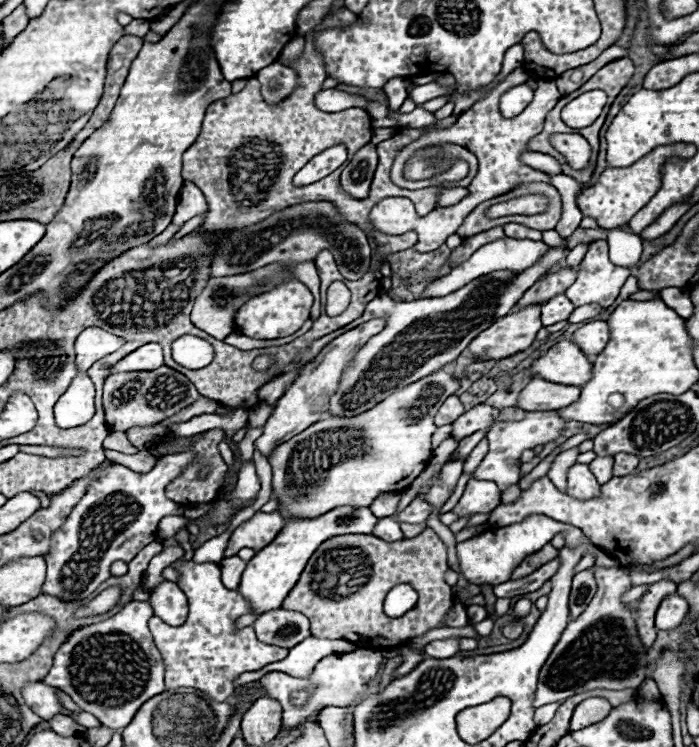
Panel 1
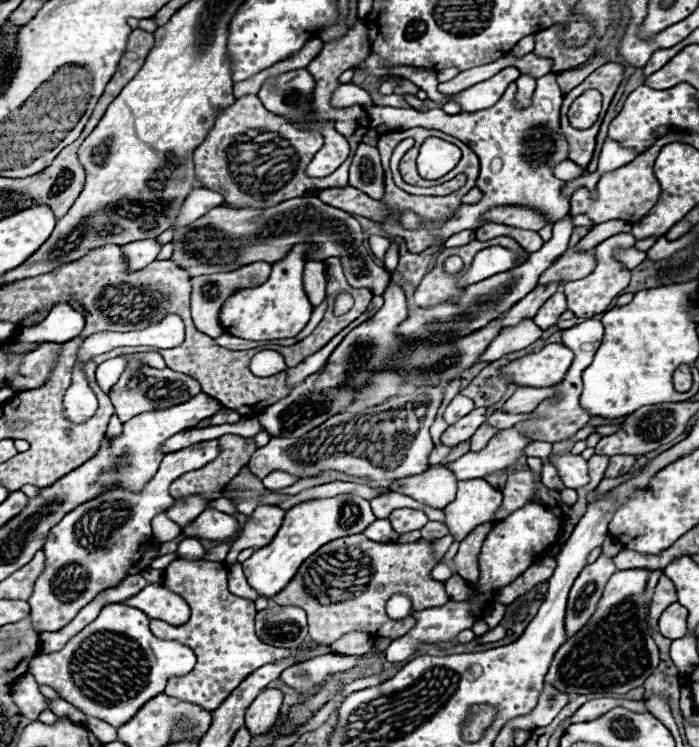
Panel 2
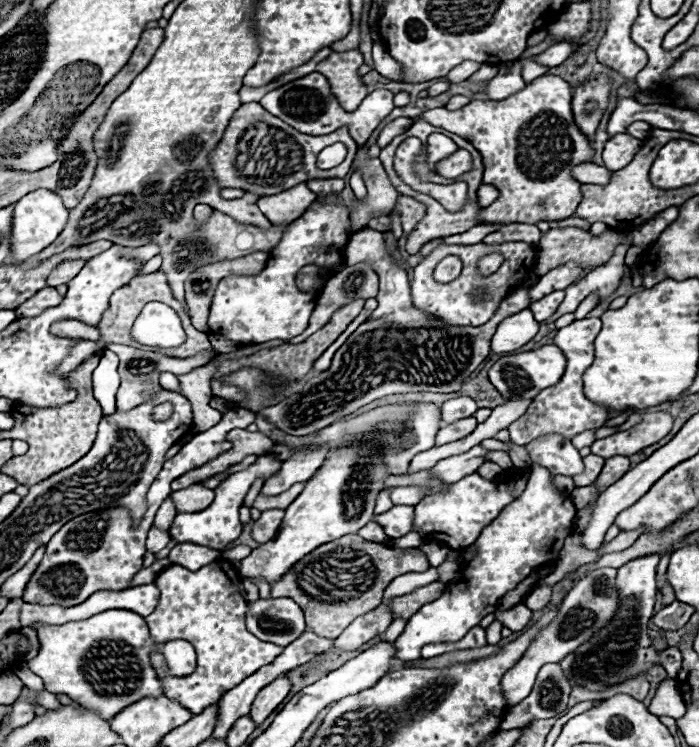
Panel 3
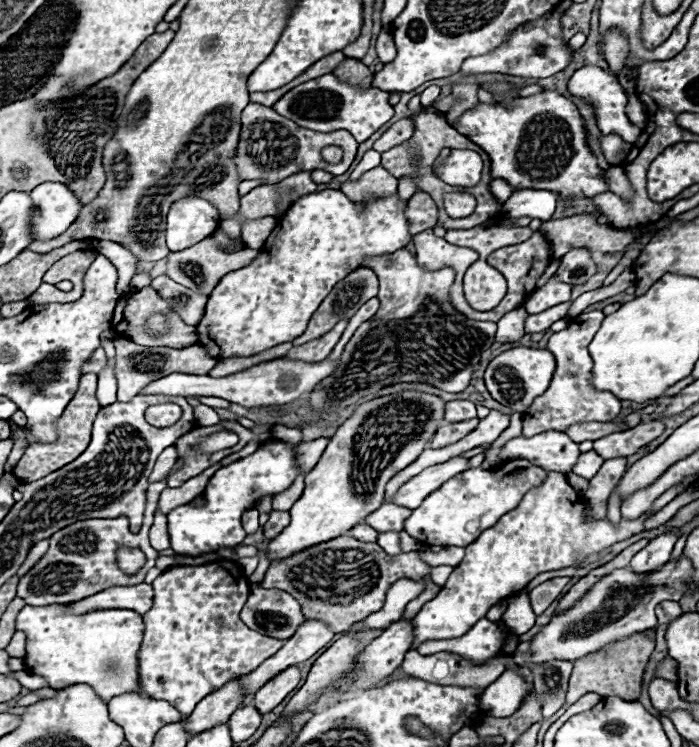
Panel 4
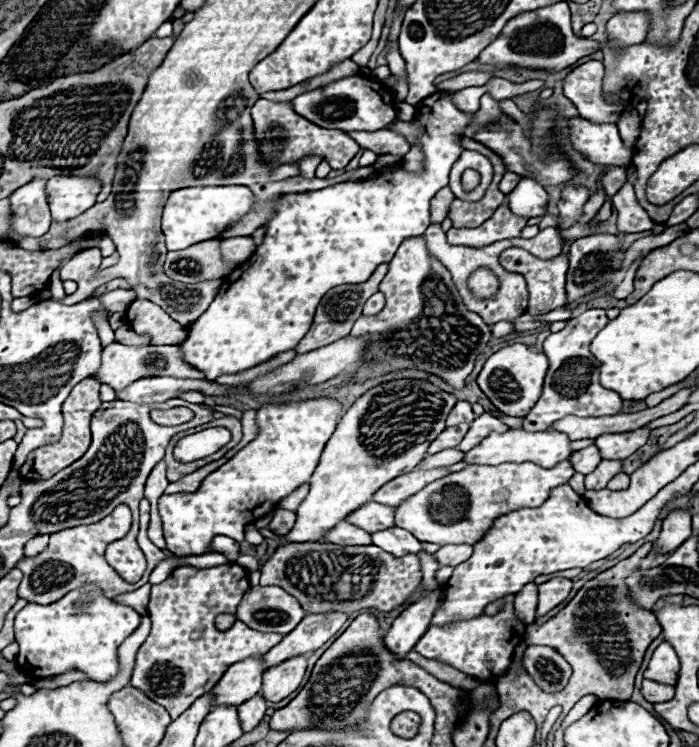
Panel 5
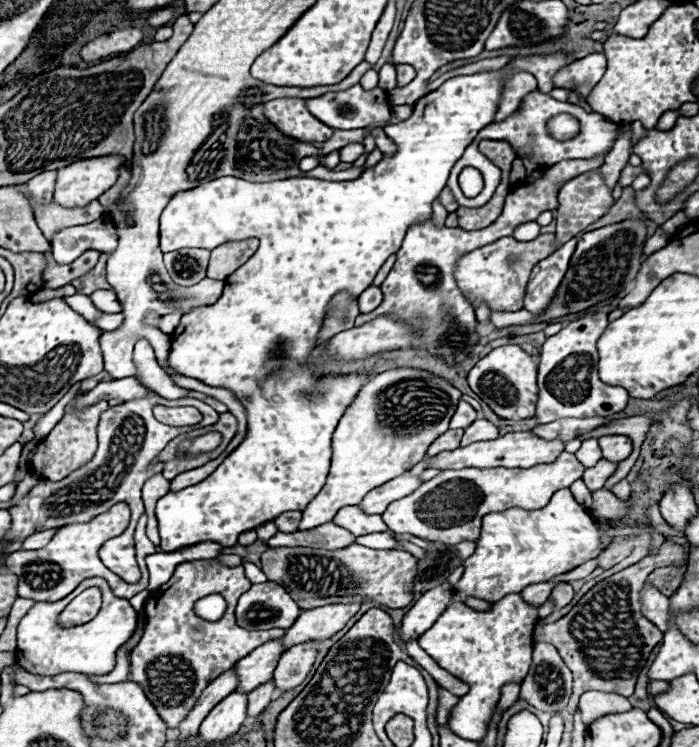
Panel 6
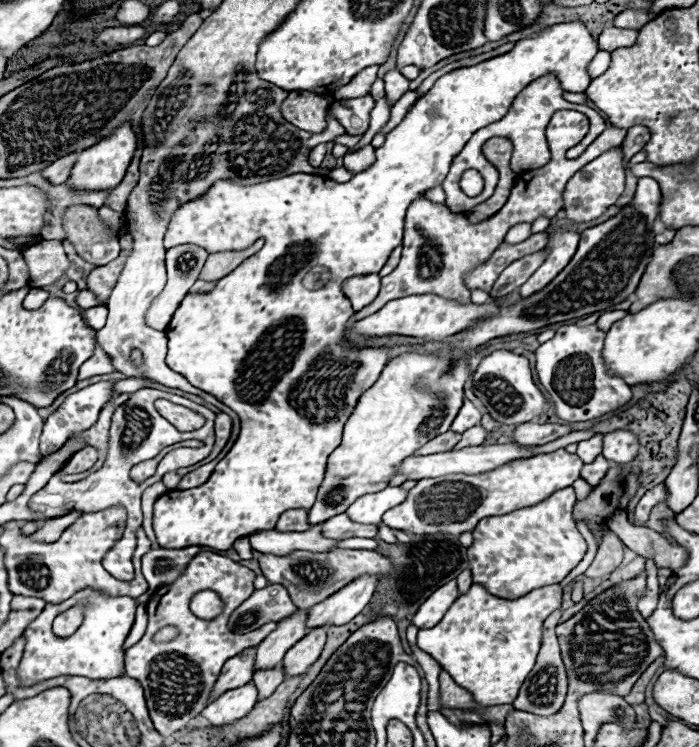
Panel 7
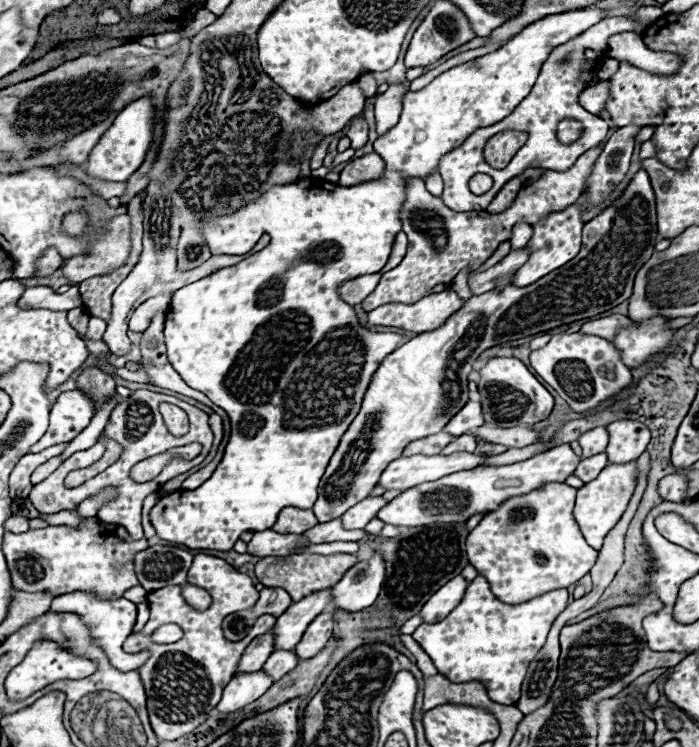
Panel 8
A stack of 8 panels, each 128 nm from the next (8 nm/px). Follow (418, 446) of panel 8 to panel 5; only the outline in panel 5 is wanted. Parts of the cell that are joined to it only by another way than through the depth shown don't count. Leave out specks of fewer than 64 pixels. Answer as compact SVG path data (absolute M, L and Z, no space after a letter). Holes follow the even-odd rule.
M458 424L456 426L450 426L446 428L444 432L440 432L440 436L430 444L428 448L428 454L436 454L436 452L442 452L446 448L456 448L456 444L460 444L460 440L464 438L464 434L468 432L470 424Z

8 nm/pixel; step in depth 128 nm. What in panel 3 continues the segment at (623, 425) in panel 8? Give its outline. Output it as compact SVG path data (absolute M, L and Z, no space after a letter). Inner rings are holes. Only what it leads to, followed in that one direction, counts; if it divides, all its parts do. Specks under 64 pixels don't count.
M642 412L642 420L630 430L612 434L608 438L596 440L590 448L596 456L632 456L644 450L646 446L662 440L674 424L674 418L668 412Z

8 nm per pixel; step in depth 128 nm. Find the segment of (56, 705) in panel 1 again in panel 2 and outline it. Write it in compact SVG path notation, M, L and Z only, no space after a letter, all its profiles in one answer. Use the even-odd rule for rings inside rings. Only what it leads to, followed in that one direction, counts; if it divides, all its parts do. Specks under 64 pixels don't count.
M20 678L12 686L12 698L22 710L22 716L28 720L36 720L40 712L44 712L50 704L48 698L42 696L34 678Z

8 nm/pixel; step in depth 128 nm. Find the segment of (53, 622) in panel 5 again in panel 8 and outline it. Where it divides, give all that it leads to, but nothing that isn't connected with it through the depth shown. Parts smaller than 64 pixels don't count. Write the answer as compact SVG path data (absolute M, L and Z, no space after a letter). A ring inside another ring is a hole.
M72 592L72 594L66 594L66 596L58 596L52 600L52 606L50 606L52 612L76 612L80 616L80 620L88 626L90 630L90 636L92 636L92 642L96 646L102 646L104 654L108 656L110 664L120 670L120 672L128 672L128 670L138 670L146 658L148 658L148 652L140 652L140 654L126 654L122 650L122 644L124 640L130 636L132 632L132 626L136 622L136 604L126 600L126 598L120 598L120 600L94 600L92 594L88 592ZM40 638L32 644L32 648L28 650L26 658L8 674L4 686L6 686L6 694L10 700L24 700L28 698L32 692L36 690L42 690L44 686L56 682L56 680L80 680L80 678L88 678L96 672L98 664L94 660L88 660L84 656L74 656L70 654L66 648L58 646L56 642L52 640L46 640L46 638Z

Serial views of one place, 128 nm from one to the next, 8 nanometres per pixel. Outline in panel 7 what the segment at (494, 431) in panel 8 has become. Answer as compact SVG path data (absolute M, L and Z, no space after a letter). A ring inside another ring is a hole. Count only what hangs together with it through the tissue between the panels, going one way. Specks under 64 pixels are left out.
M526 422L520 424L514 430L514 442L524 446L542 446L556 438L562 438L564 434L570 434L572 428L566 424L538 424L538 422Z

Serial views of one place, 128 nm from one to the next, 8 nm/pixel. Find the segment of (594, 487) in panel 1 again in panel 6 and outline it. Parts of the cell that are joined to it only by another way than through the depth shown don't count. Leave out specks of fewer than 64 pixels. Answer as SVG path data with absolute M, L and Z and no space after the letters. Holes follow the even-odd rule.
M508 432L504 436L498 436L494 440L482 440L474 442L466 448L456 448L448 452L440 452L432 458L430 468L442 468L442 470L458 470L458 468L530 468L536 464L548 464L556 460L564 452L562 440L542 440L538 436L532 436L530 432Z

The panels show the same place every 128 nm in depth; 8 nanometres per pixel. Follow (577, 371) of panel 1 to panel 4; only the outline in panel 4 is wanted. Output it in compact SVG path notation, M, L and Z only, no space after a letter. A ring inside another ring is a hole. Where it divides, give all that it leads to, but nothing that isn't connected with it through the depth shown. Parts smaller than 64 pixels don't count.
M516 346L512 350L498 354L488 364L488 368L484 372L484 380L486 380L488 392L492 394L494 400L498 400L500 404L522 414L532 404L532 400L548 388L554 370L556 370L556 360L554 360L552 352L548 352L546 348L534 350L534 348L526 348L526 346Z

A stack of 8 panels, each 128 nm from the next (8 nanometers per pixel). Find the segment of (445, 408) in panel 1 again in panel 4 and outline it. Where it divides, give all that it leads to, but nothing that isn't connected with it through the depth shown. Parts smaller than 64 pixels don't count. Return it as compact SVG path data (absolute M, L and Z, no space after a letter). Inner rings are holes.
M452 400L446 402L446 422L456 422L456 420L470 420L476 416L476 406L470 400Z

